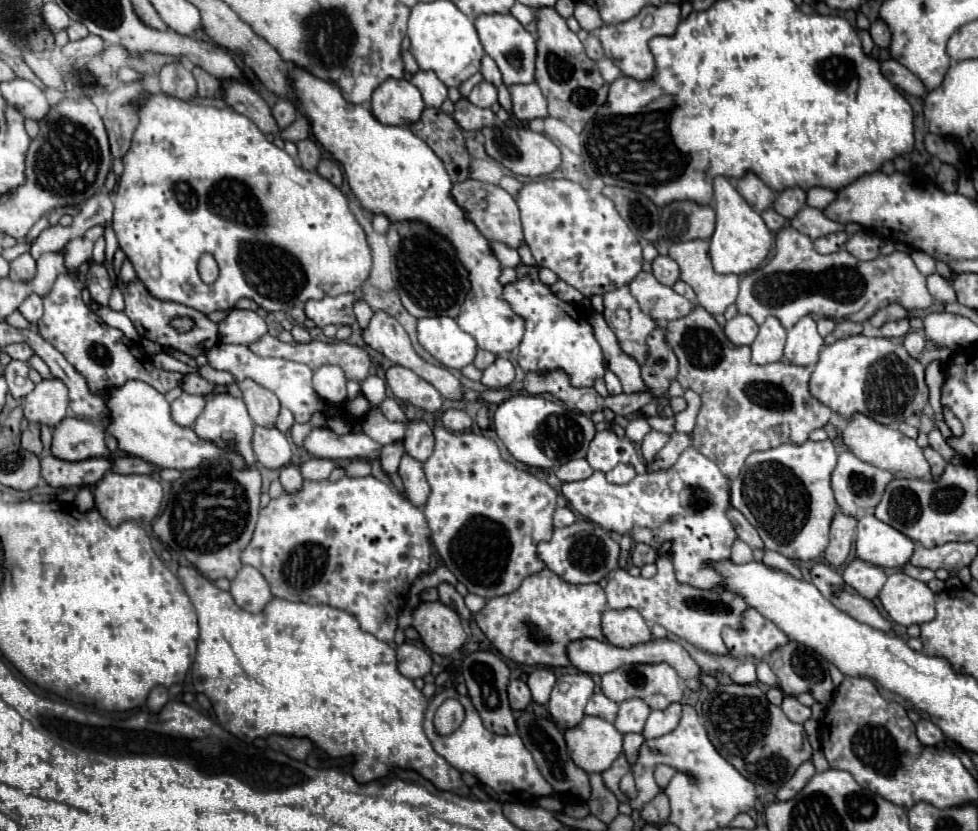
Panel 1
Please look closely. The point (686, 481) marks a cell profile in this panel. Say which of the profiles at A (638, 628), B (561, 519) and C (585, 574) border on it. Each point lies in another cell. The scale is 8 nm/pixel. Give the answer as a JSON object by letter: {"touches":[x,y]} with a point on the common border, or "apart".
{"A":"apart","B":{"touches":[574,510]},"C":{"touches":[598,524]}}

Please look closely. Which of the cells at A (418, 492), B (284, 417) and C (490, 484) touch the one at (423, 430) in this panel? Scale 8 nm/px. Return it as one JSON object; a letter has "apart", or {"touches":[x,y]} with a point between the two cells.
{"A":{"touches":[414,457]},"B":"apart","C":{"touches":[433,446]}}

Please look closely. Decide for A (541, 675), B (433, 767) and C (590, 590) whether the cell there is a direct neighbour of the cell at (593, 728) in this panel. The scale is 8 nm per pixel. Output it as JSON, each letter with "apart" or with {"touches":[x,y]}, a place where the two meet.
{"A":"apart","B":"apart","C":"apart"}

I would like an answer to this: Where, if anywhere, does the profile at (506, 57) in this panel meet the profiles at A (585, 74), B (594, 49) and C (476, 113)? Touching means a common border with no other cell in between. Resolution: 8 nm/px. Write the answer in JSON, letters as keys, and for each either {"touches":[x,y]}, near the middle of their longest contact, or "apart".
{"A":{"touches":[536,57]},"B":"apart","C":"apart"}

